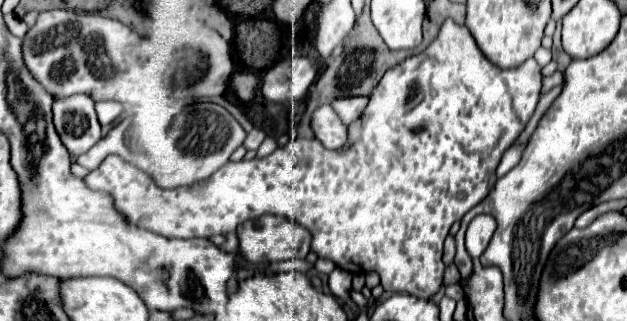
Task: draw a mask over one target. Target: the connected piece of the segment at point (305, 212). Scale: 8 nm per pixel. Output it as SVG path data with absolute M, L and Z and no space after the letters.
M446 20L446 24L440 28L438 38L426 48L426 60L422 60L422 64L414 70L410 68L410 64L400 64L394 66L390 70L390 94L372 94L370 96L370 104L364 110L364 116L356 122L350 124L348 130L348 148L342 150L326 150L322 148L320 140L312 138L312 140L302 140L302 138L294 138L290 140L290 144L286 148L278 148L274 150L270 156L266 158L254 158L254 160L240 160L240 162L228 162L224 168L216 170L210 178L196 182L192 186L182 186L182 188L174 188L174 190L162 190L160 186L156 186L156 182L142 172L140 168L136 168L134 164L122 160L120 156L108 156L100 168L92 170L84 182L90 190L100 190L100 192L108 192L114 200L114 208L120 216L124 216L130 224L168 236L168 238L208 238L208 236L216 236L216 234L228 234L232 230L236 230L238 224L242 224L244 220L262 216L262 214L282 214L288 216L288 220L302 224L304 228L308 228L312 232L312 252L316 252L320 258L330 258L336 262L336 266L356 274L356 272L368 272L374 270L380 274L382 286L386 292L406 292L412 294L416 298L422 300L430 300L440 288L442 288L442 278L444 278L444 262L442 262L442 248L444 248L444 240L448 236L448 230L452 228L454 222L462 220L462 216L472 210L472 206L480 204L490 190L496 184L496 166L502 160L502 154L518 140L518 134L522 134L522 130L526 128L530 116L536 110L536 104L542 96L542 68L538 66L538 62L534 58L528 58L522 66L518 68L510 68L510 70L502 70L498 66L494 66L490 60L486 60L486 56L478 50L472 34L468 32L466 26L458 26L452 20Z

